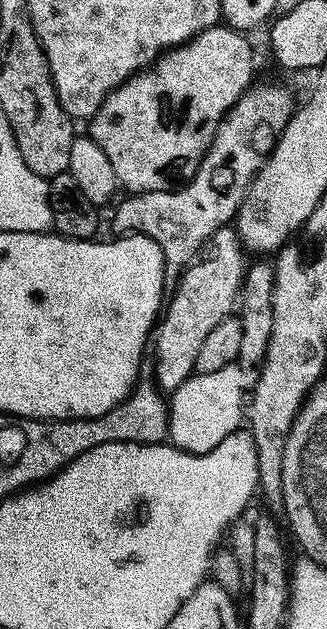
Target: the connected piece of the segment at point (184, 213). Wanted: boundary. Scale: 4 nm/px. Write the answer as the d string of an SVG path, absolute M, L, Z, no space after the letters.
M253 85L221 120L208 155L195 176L179 188L121 197L120 207L112 214L113 224L121 226L121 231L142 234L156 241L167 262L167 277L179 279L210 235L235 219L249 184L276 147L280 133L292 119L293 109L292 94L286 87Z

